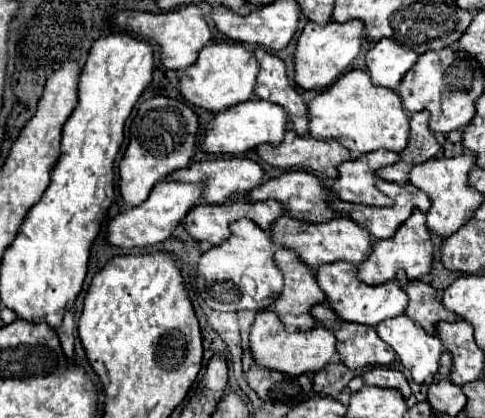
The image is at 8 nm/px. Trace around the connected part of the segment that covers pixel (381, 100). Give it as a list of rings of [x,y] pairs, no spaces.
[[[349,70],[327,90],[307,102],[309,134],[321,140],[337,140],[349,152],[367,154],[379,148],[401,152],[409,138],[409,112],[401,106],[397,92],[373,86],[363,70]]]

